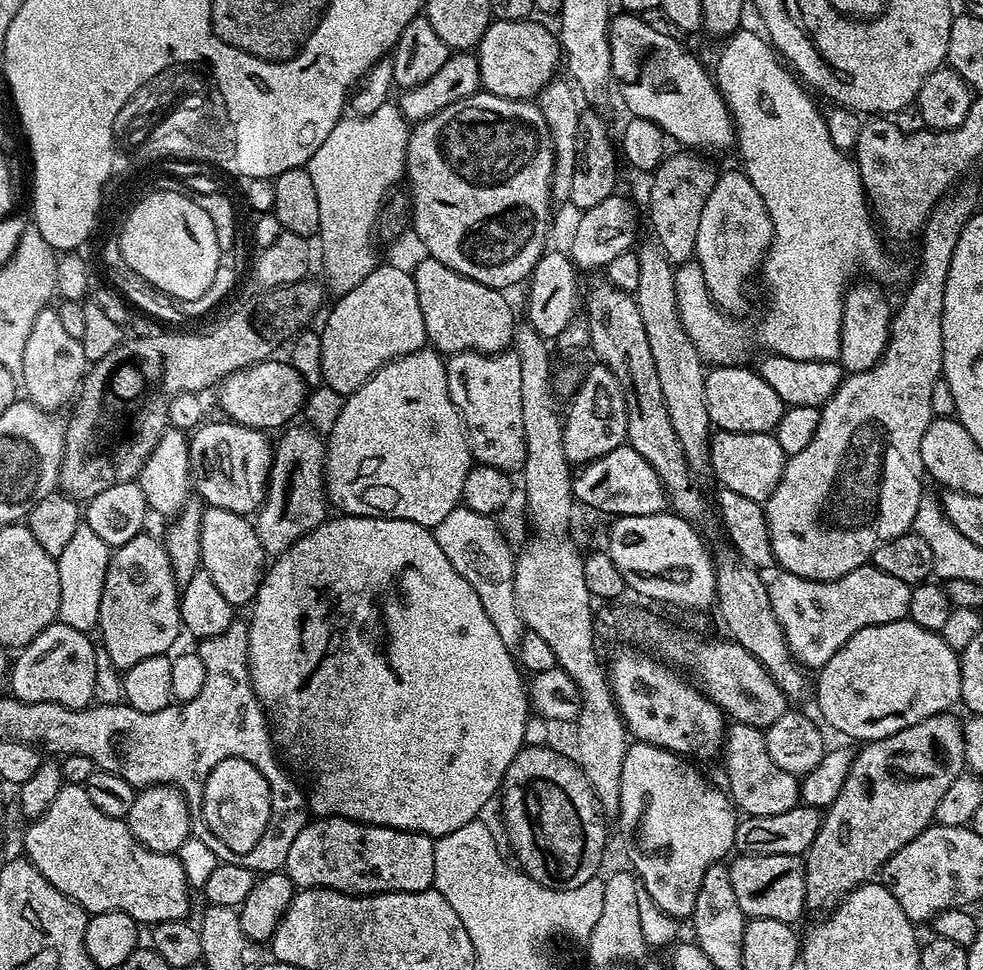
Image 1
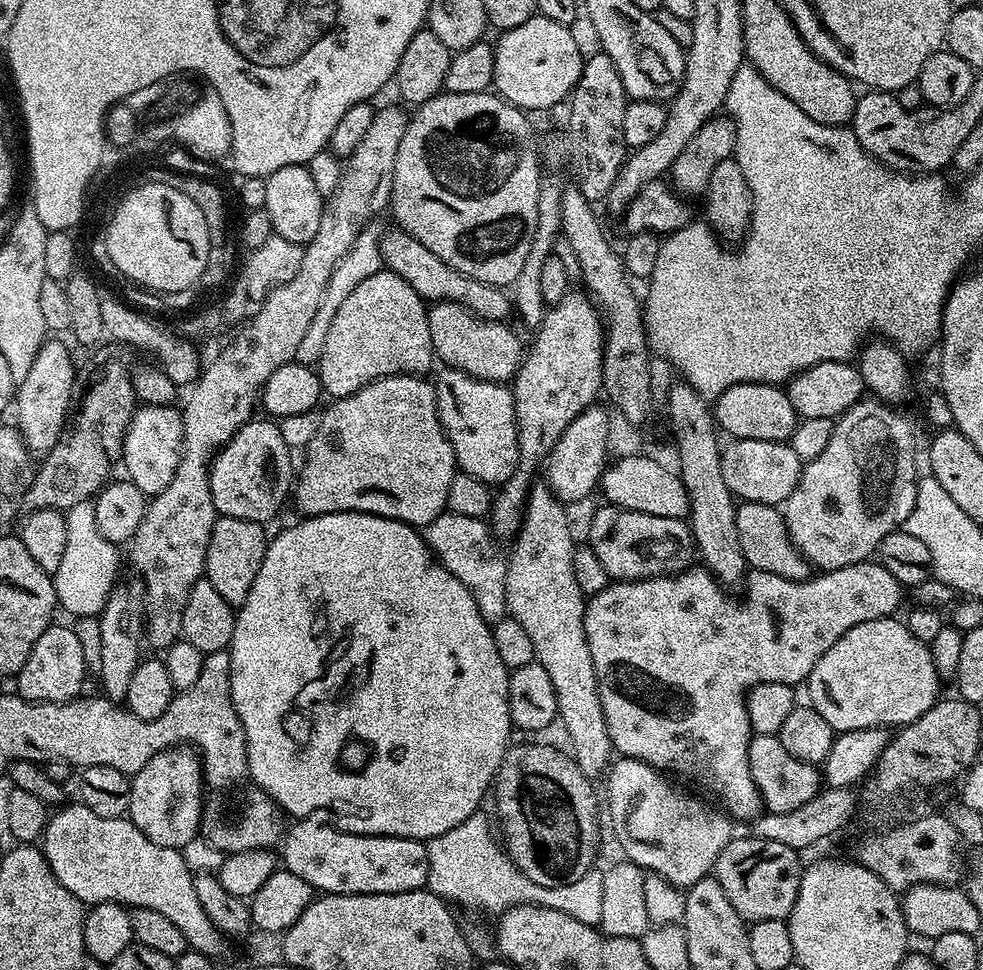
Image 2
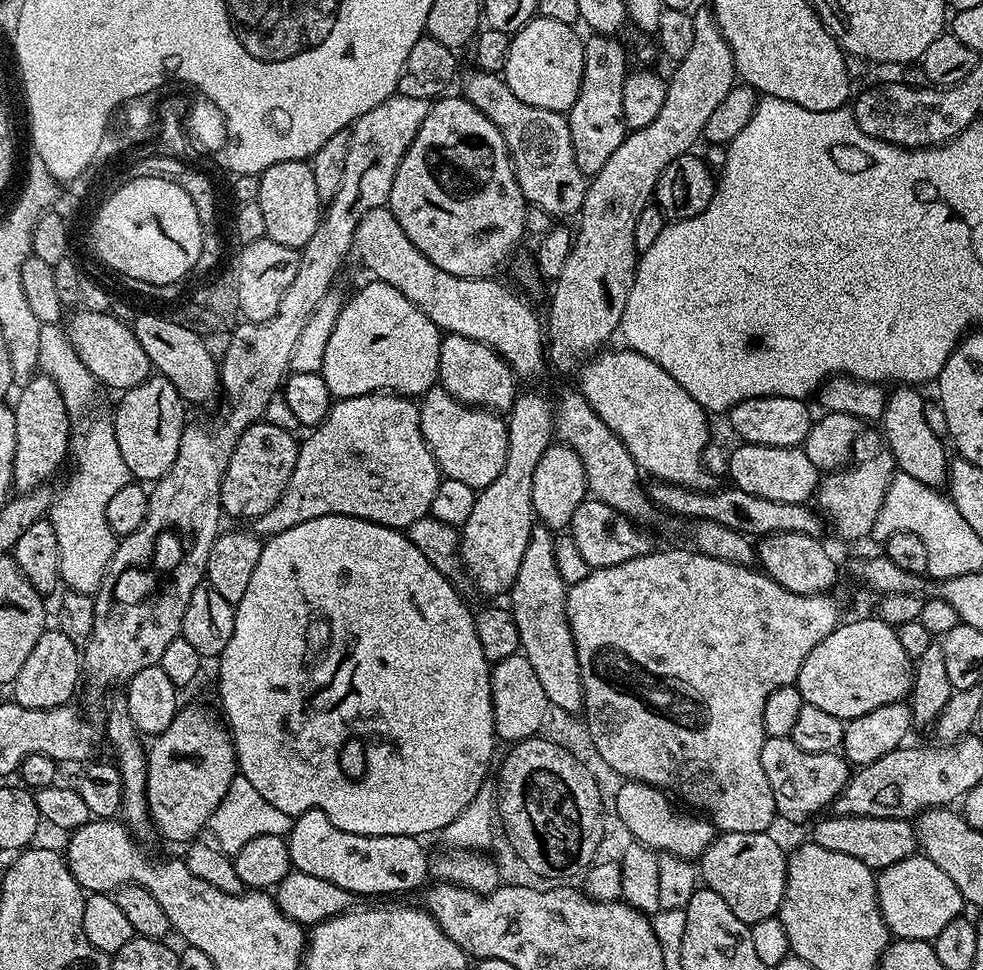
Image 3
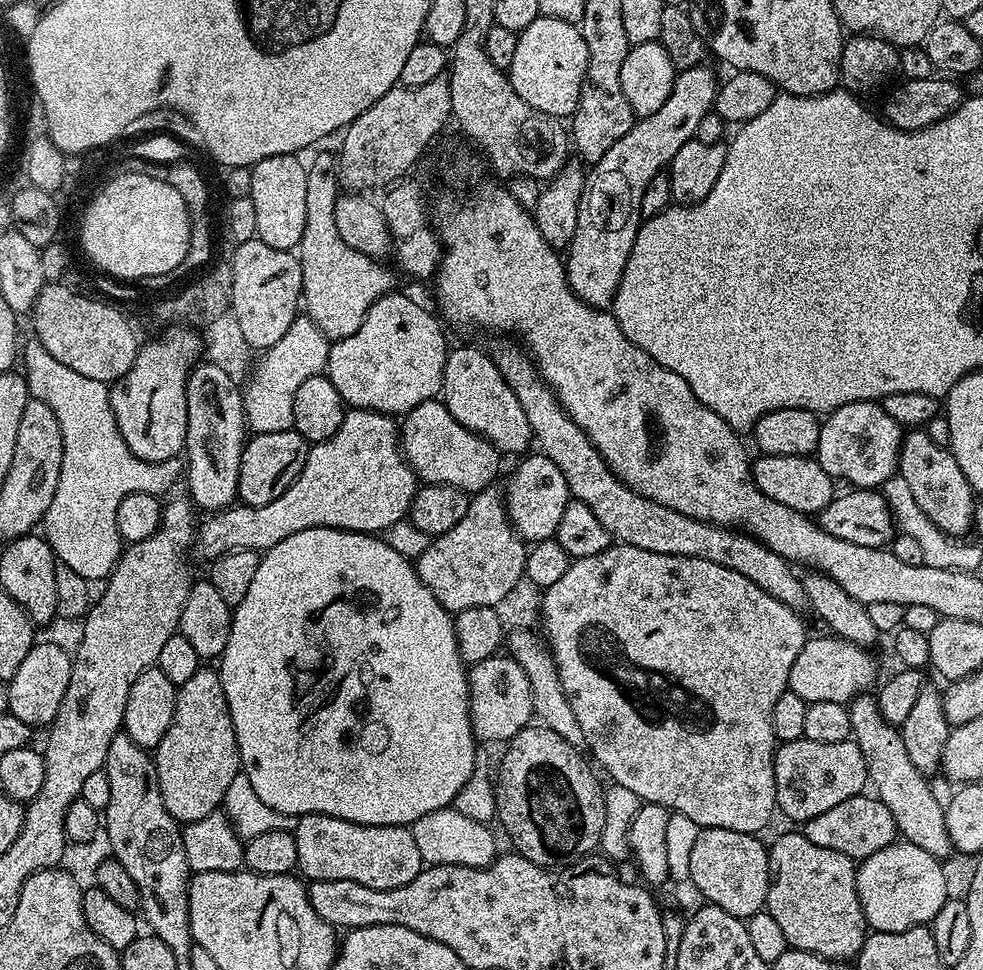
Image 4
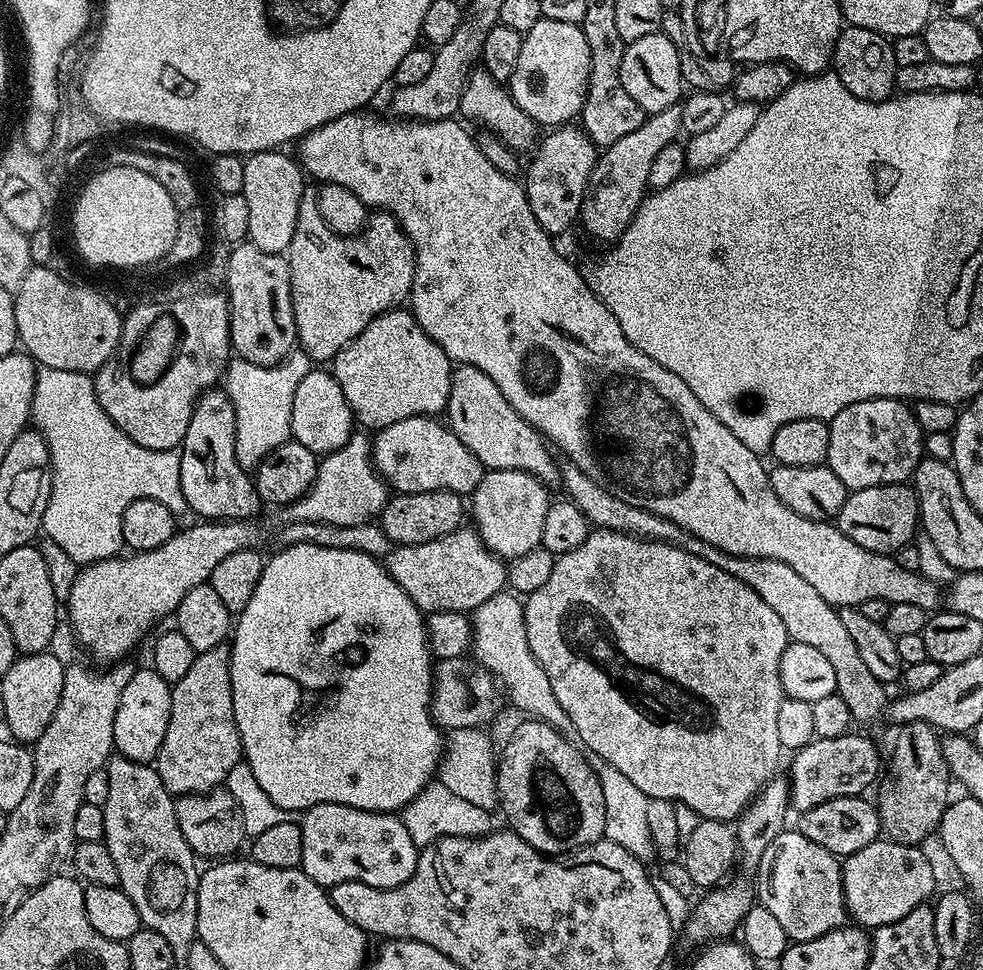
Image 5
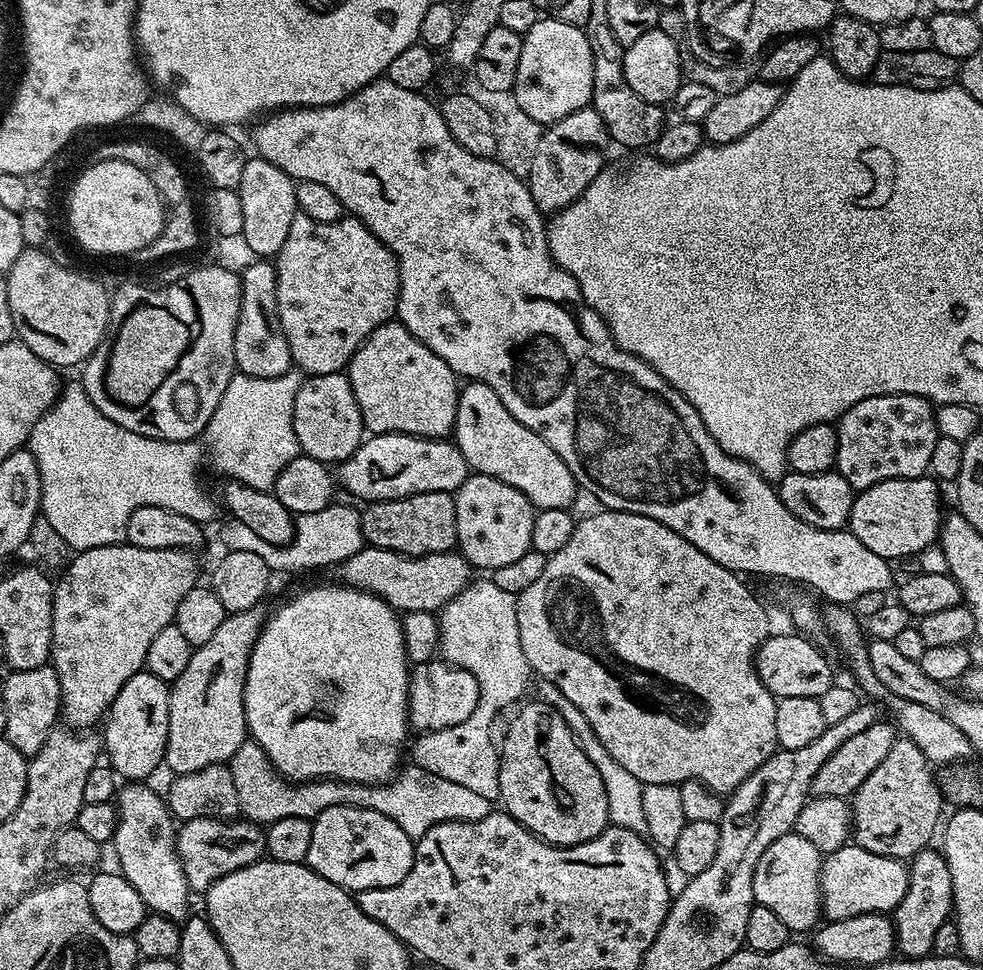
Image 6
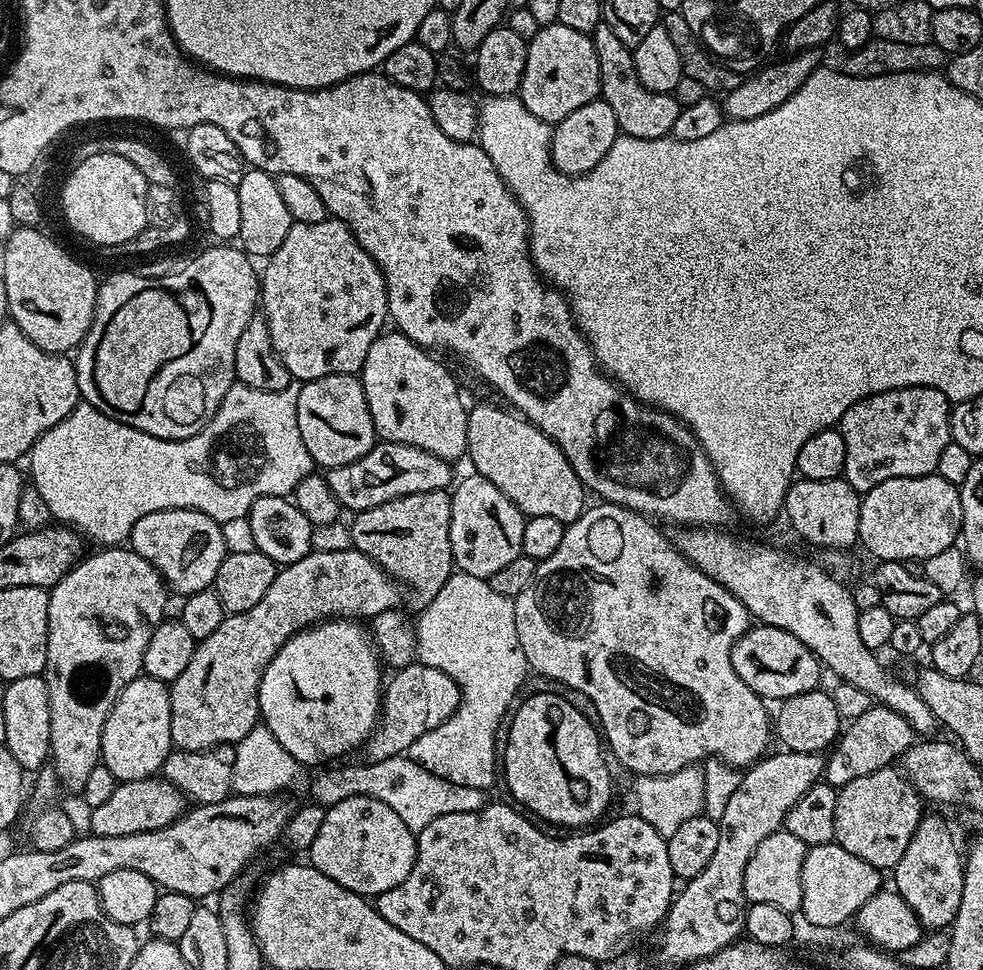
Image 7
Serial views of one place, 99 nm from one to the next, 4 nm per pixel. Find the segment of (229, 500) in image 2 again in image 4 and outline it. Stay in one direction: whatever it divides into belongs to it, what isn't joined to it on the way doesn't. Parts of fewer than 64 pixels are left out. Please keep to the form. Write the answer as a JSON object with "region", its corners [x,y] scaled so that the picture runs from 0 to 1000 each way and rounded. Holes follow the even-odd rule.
{"region":[[[300,443],[292,445],[261,445],[249,457],[242,485],[242,515],[255,524],[271,522],[291,506],[303,493],[313,471],[314,455]]]}

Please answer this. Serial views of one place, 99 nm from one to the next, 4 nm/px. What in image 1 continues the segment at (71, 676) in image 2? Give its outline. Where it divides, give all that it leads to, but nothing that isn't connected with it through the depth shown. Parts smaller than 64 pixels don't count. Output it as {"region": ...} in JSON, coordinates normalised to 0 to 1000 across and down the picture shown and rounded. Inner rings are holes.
{"region":[[[63,642],[52,643],[26,667],[19,669],[10,689],[10,710],[15,721],[26,726],[49,724],[68,730],[89,730],[95,725],[97,663],[91,653],[80,652]]]}

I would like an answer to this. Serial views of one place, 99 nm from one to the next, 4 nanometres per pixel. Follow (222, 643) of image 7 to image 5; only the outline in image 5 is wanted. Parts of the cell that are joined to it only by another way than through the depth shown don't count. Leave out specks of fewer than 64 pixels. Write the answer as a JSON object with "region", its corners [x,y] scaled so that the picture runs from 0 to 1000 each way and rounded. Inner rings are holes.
{"region":[[[469,542],[450,555],[428,561],[408,561],[393,574],[395,591],[417,612],[432,633],[462,630],[479,633],[490,621],[514,609],[517,587],[514,578],[496,566],[483,543]],[[225,666],[218,670],[210,670],[202,673],[197,678],[197,687],[193,687],[193,692],[188,695],[179,705],[175,706],[175,723],[173,724],[173,748],[169,748],[169,761],[165,761],[165,769],[161,773],[157,785],[157,791],[161,800],[165,804],[165,808],[176,822],[180,821],[199,821],[202,816],[214,816],[217,812],[223,812],[229,807],[234,798],[234,794],[238,794],[238,790],[245,787],[246,772],[244,770],[244,758],[242,757],[242,748],[238,744],[238,715],[236,714],[236,704],[234,703],[234,682],[236,681],[236,673],[231,667]]]}

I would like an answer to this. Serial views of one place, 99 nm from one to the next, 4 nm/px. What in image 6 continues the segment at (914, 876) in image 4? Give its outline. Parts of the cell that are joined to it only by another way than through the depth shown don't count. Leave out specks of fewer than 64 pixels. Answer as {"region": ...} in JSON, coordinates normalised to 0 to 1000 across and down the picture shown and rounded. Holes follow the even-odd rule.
{"region":[[[869,868],[841,879],[836,887],[836,940],[843,949],[869,946],[873,942],[910,941],[922,926],[925,892],[897,880],[885,880]]]}

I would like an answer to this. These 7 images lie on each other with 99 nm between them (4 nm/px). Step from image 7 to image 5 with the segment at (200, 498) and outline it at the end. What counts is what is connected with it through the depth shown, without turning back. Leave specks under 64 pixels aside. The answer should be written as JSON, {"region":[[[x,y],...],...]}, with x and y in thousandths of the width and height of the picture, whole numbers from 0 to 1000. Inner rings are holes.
{"region":[[[299,361],[288,373],[274,379],[243,369],[233,370],[226,400],[238,419],[240,471],[249,485],[259,485],[279,463],[293,457],[297,447],[295,423],[299,419],[299,402],[303,402],[303,394],[318,379],[319,372],[308,361]],[[42,378],[37,385],[33,429],[49,457],[53,477],[53,504],[43,548],[59,559],[79,584],[111,577],[127,568],[124,530],[132,518],[157,513],[177,530],[188,527],[182,465],[140,460],[104,423],[91,385]]]}

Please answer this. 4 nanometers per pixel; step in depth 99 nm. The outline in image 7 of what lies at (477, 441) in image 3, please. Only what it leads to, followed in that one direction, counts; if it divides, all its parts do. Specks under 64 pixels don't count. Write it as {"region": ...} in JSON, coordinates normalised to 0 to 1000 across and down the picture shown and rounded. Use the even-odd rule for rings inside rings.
{"region":[[[385,456],[368,472],[352,480],[333,484],[332,494],[334,504],[338,506],[340,513],[344,513],[347,525],[354,527],[355,524],[355,529],[361,530],[380,522],[389,522],[389,518],[397,518],[413,509],[455,504],[461,498],[460,482],[457,475],[433,464],[425,464],[425,460]]]}

